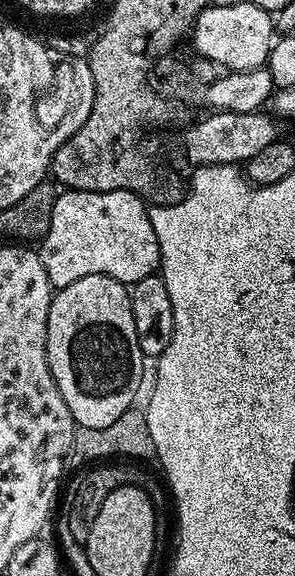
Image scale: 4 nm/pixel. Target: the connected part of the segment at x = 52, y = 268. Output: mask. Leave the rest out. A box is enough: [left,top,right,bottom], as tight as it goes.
[37,190,159,289]

